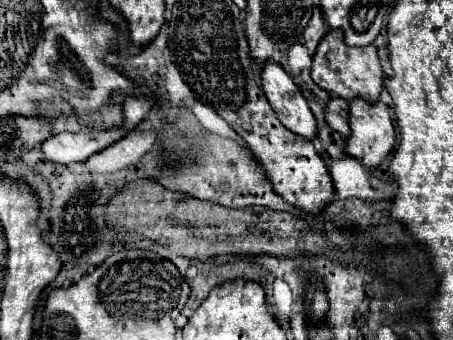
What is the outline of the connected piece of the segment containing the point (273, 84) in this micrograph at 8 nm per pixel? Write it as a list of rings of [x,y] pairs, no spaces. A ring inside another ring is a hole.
[[[268,61],[262,67],[260,77],[264,95],[270,107],[274,109],[276,117],[280,119],[280,123],[304,139],[314,139],[318,135],[316,119],[304,95],[300,93],[292,77],[284,71],[284,67],[274,61]]]

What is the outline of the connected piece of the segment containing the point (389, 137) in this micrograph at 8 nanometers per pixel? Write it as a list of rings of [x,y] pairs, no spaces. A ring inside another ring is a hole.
[[[354,99],[350,103],[350,109],[348,109],[348,123],[350,123],[350,129],[352,133],[346,137],[346,143],[344,143],[344,153],[358,159],[362,165],[366,167],[378,167],[386,155],[394,149],[396,145],[396,131],[394,131],[394,125],[392,125],[392,113],[390,113],[390,107],[384,105],[382,101],[378,103],[368,103],[364,99]]]

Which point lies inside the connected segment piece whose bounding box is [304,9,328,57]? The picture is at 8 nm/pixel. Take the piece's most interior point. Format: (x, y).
(317, 29)

